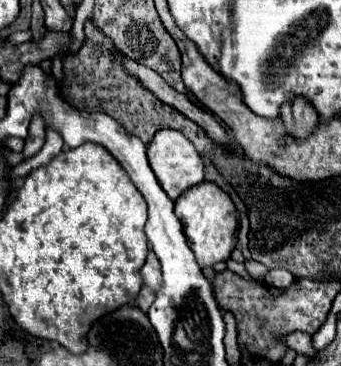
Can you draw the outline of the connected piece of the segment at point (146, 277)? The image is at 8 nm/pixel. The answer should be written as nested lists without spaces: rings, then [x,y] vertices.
[[[153,251],[147,255],[147,261],[141,269],[141,277],[145,281],[145,285],[157,293],[161,289],[161,283],[163,283],[163,277],[161,277],[161,265],[159,265],[159,259],[153,255]]]

